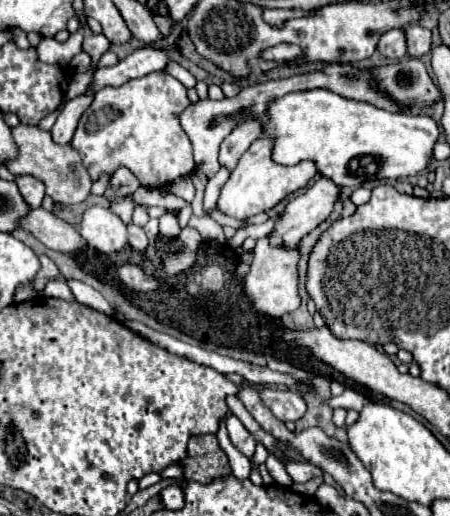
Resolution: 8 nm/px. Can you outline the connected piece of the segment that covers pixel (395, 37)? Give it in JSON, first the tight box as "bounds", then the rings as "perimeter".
{"bounds":[378,28,406,58],"perimeter":[[[396,28],[392,32],[386,32],[382,38],[380,38],[380,44],[378,44],[378,50],[382,56],[386,58],[404,58],[406,56],[406,34],[402,28]]]}

